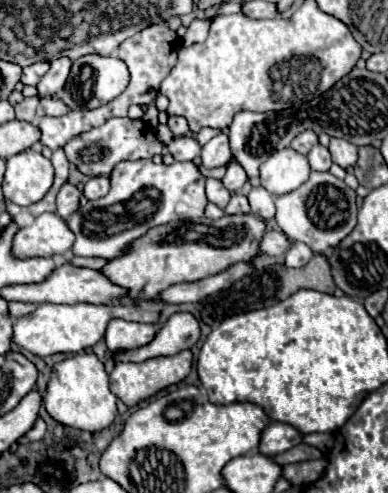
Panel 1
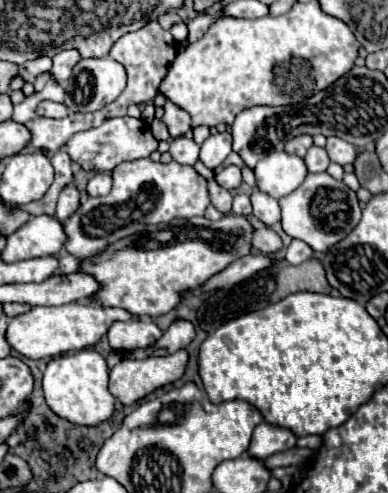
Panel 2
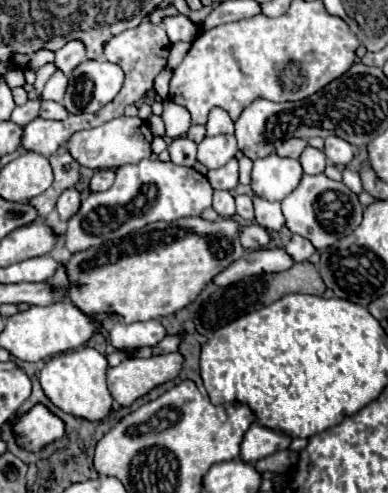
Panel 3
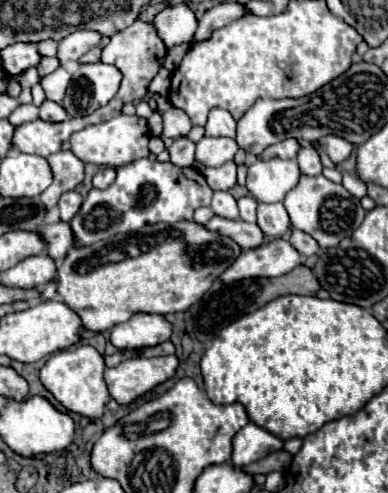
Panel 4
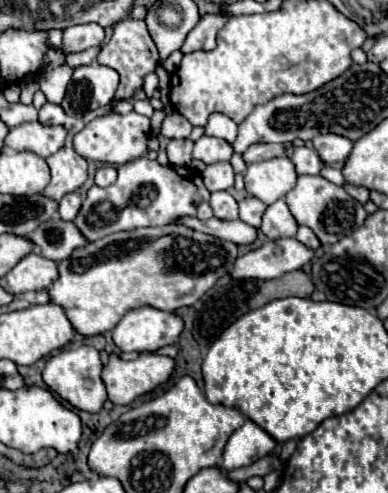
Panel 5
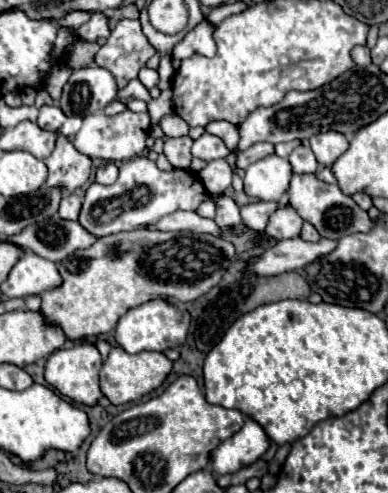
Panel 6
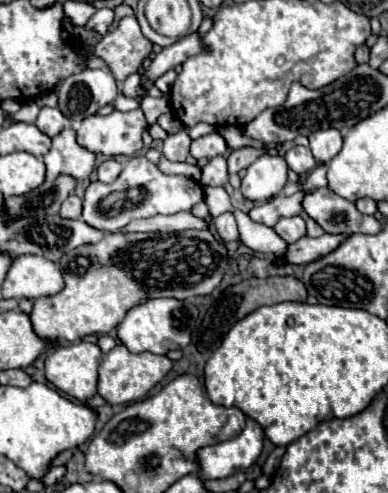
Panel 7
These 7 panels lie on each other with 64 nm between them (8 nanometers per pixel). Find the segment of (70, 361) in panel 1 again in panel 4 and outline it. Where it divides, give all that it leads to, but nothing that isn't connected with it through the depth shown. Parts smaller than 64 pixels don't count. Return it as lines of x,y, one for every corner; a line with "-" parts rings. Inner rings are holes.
78,346
76,350
60,350
56,354
52,354
48,358
48,362
44,364
44,368
40,370
40,380
42,384
54,394
56,400
60,400
70,412
78,412
82,416
88,416
88,418
100,418
104,414
104,408
106,408
106,402
110,400
110,394
108,394
108,388
106,388
106,382
102,378
104,374
104,358
98,354
96,348
92,346

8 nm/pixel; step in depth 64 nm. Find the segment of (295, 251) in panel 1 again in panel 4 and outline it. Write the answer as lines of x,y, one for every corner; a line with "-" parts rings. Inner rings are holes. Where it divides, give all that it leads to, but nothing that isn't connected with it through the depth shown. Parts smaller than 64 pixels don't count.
292,230
292,236
290,236
290,242
292,246
302,254
302,256
312,256
316,254
320,248
316,244
316,240
312,240
312,236
308,236
306,232
300,232
300,230

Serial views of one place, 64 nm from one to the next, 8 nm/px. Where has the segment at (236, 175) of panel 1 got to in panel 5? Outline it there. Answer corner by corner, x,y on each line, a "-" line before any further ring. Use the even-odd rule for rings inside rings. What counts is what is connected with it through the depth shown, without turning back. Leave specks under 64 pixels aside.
220,162
220,164
210,164
202,172
202,180
210,192
216,190
228,190
234,184
234,170
230,162

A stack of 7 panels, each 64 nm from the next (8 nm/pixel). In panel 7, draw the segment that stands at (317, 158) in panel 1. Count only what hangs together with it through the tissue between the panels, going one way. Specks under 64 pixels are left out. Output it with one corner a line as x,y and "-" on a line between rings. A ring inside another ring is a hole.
294,146
294,148
290,148
286,152
284,160
286,160
288,168
294,170
298,176
308,174
316,166
316,160
314,160
310,148
306,148
306,146

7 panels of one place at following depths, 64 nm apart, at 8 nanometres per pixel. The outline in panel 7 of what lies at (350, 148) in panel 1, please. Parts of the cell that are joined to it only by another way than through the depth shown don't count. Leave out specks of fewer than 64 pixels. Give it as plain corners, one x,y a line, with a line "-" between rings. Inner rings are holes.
334,128
316,130
312,132
312,136
308,136
308,140
310,140
310,150
318,162
332,160
332,156
336,156
336,152
340,152
342,148
342,136

